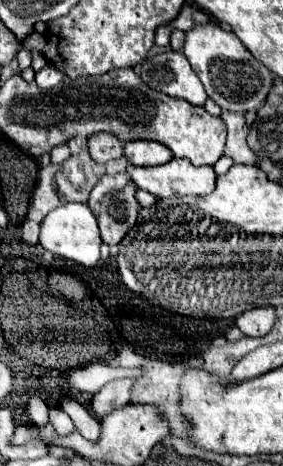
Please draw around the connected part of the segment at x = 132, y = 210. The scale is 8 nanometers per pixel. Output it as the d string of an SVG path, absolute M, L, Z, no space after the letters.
M126 173L104 175L92 189L88 205L98 219L106 245L118 245L126 231L134 227L140 209L134 193L136 187Z

